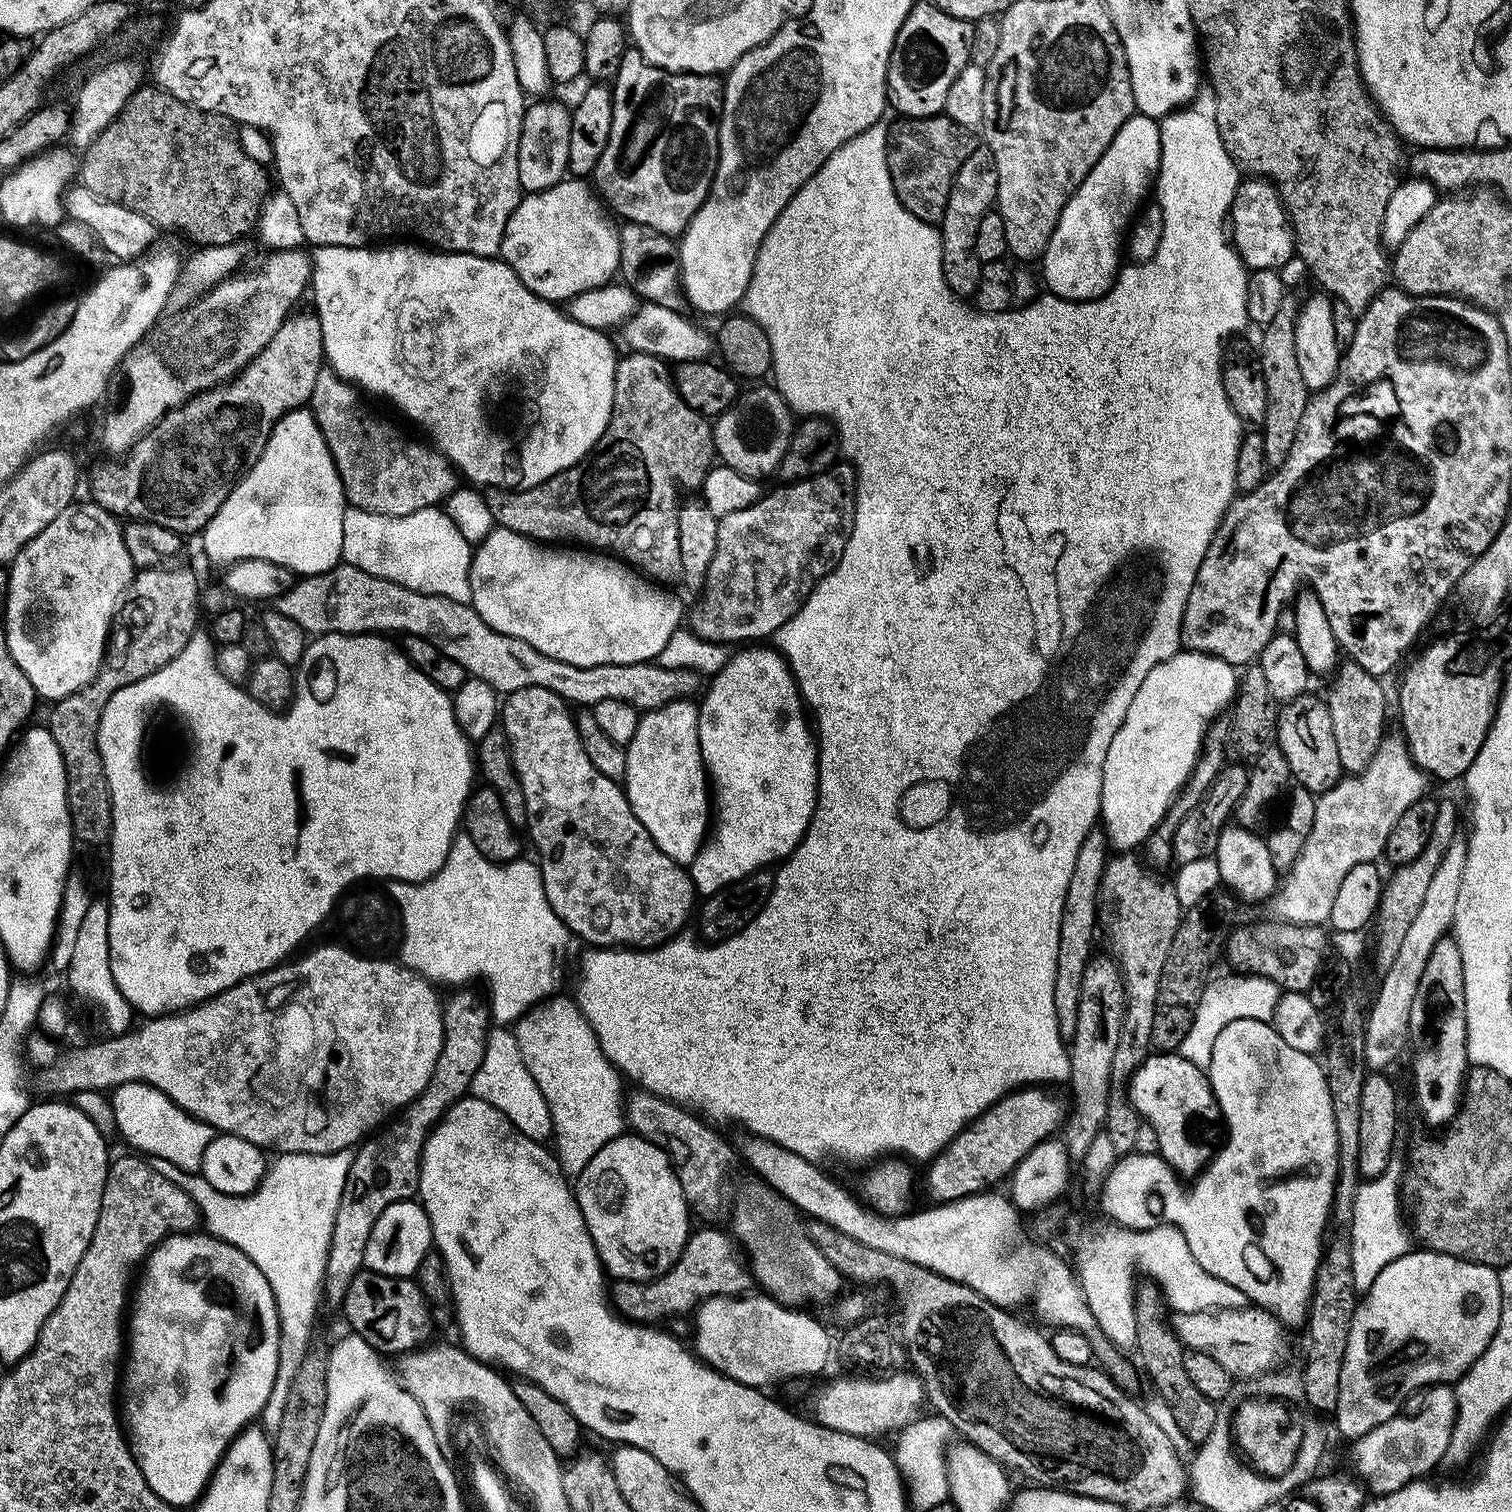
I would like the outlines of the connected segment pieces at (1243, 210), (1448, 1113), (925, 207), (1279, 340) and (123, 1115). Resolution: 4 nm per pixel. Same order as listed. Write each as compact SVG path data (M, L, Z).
M1259 178L1241 179L1230 213L1230 240L1241 262L1249 270L1280 270L1288 259L1293 259L1296 240L1292 222L1288 219L1288 211L1284 208L1278 190L1271 182Z
M1443 938L1434 946L1426 962L1421 981L1418 982L1417 996L1413 1000L1409 1020L1410 1044L1416 1047L1416 1061L1412 1064L1412 1082L1416 1086L1416 1104L1428 1124L1447 1126L1460 1111L1464 1094L1464 1082L1470 1071L1467 1054L1466 1000L1463 998L1463 966L1460 947L1455 939Z
M943 114L897 121L888 130L888 169L894 194L910 214L935 225L944 218L952 183L962 162L966 162L978 146L977 133Z
M1283 306L1275 314L1274 320L1263 325L1260 336L1259 366L1266 384L1266 416L1262 425L1262 450L1268 468L1276 470L1290 454L1290 446L1294 446L1294 438L1298 434L1298 426L1302 426L1302 414L1306 414L1306 406L1310 393L1306 382L1302 382L1302 370L1298 367L1298 353L1294 350L1296 337L1295 307Z
M123 1084L111 1096L110 1115L116 1119L116 1132L124 1135L125 1142L132 1147L129 1149L148 1158L166 1158L166 1162L182 1170L199 1173L202 1154L206 1154L206 1146L210 1146L214 1135L209 1124L195 1120L165 1092L149 1084Z

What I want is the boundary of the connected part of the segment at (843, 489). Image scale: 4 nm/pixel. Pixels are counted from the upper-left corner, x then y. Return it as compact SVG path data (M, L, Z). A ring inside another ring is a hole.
M837 462L828 469L827 472L819 472L817 476L811 476L805 480L793 480L779 485L773 492L765 491L759 499L744 509L734 510L719 517L716 529L718 530L718 544L714 546L714 562L710 562L710 570L706 570L706 582L699 593L700 601L696 604L696 609L692 612L690 627L696 635L703 640L709 640L715 644L725 646L739 645L741 642L764 642L767 638L775 637L779 630L790 618L794 618L797 610L804 605L804 600L812 593L812 587L818 583L827 572L831 572L836 561L840 559L842 550L852 533L852 523L856 513L856 473L851 464L847 462Z

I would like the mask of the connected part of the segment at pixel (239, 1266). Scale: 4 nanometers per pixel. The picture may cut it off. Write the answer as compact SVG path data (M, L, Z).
M173 1234L160 1241L151 1252L142 1268L142 1275L138 1280L138 1287L134 1292L136 1309L131 1309L126 1320L126 1375L122 1380L122 1416L126 1421L126 1436L130 1447L135 1453L136 1463L140 1465L142 1474L158 1494L173 1509L180 1510L189 1504L195 1505L204 1495L208 1481L212 1479L224 1451L231 1444L232 1439L239 1432L244 1431L253 1423L252 1420L263 1413L266 1402L270 1398L270 1390L274 1386L274 1378L278 1370L278 1338L280 1337L280 1315L274 1302L274 1294L270 1290L270 1282L258 1266L254 1266L251 1258L234 1245L227 1244L211 1234L196 1236L197 1234Z

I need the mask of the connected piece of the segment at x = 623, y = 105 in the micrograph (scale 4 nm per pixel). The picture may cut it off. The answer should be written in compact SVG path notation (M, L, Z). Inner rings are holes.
M632 46L618 66L611 90L614 118L606 150L598 158L595 187L610 208L612 203L617 217L645 224L669 238L679 237L706 202L714 182L720 153L714 117L724 101L721 77L659 68Z

